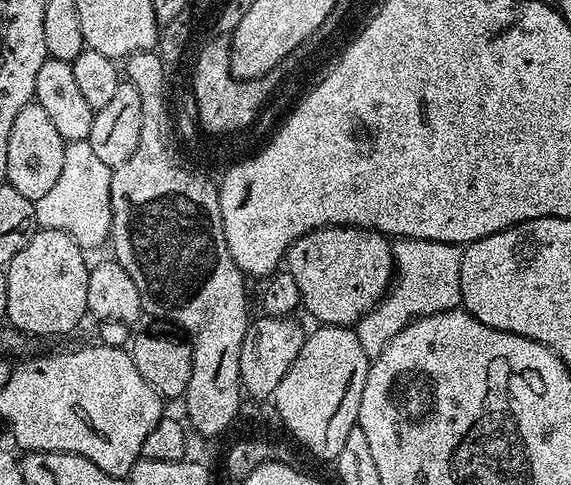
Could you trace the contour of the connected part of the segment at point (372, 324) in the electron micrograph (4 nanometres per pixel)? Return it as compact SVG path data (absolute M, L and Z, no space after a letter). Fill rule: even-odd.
M396 239L392 243L394 278L387 296L367 311L354 330L370 357L382 353L389 339L421 315L455 311L461 306L462 250L457 244L425 239Z

